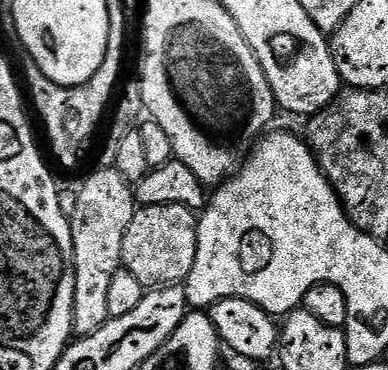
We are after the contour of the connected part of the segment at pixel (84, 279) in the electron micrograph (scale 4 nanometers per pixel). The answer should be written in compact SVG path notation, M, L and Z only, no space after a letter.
M106 169L94 170L83 180L82 187L74 198L74 211L71 209L68 214L72 228L76 276L74 334L78 336L96 332L106 325L110 318L108 287L112 284L112 276L116 276L116 272L123 269L124 232L128 224L132 224L136 209L131 183L126 182L118 170Z

